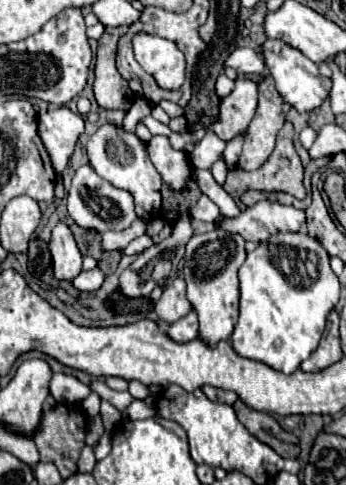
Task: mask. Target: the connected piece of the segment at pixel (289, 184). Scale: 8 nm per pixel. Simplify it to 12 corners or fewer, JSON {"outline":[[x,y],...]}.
{"outline":[[293,124],[277,134],[267,162],[233,168],[223,186],[241,210],[245,190],[305,198],[303,166],[293,148]]}

